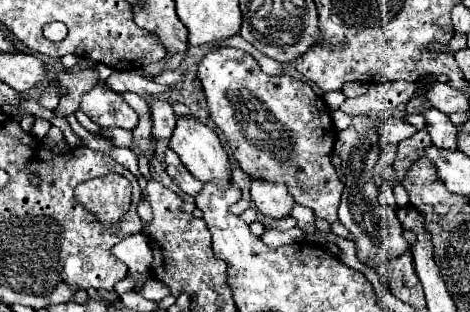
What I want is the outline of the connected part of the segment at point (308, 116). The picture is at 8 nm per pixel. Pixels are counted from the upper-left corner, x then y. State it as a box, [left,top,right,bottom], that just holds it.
[198,48,344,224]

